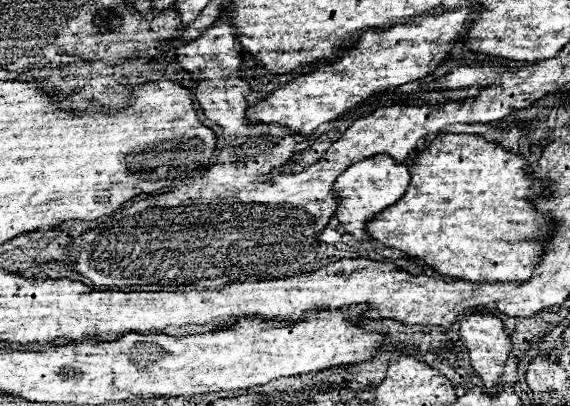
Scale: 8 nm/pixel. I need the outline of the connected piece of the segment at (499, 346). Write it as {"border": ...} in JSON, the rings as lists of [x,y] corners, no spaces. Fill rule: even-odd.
{"border":[[[476,311],[476,313],[468,313],[460,319],[460,339],[464,341],[464,347],[468,349],[470,355],[470,365],[474,367],[474,371],[482,377],[486,387],[496,387],[500,377],[502,377],[502,369],[506,363],[506,357],[510,353],[510,337],[504,333],[502,321],[492,315],[492,313],[484,313],[484,311]]]}

